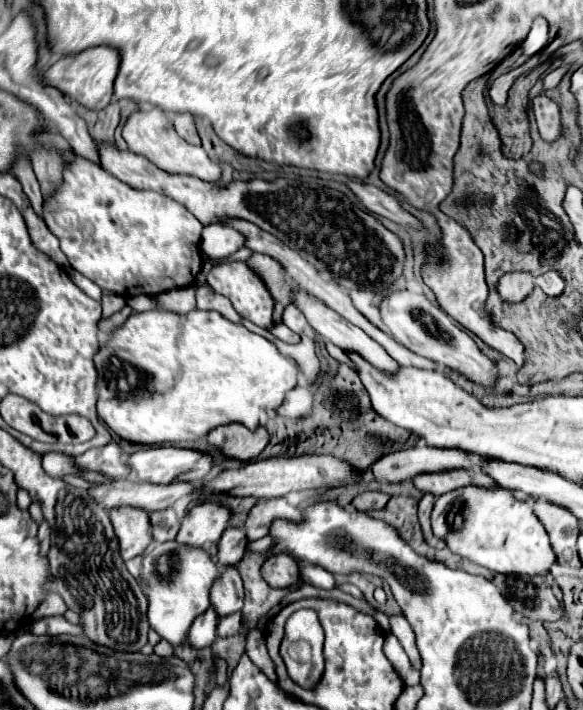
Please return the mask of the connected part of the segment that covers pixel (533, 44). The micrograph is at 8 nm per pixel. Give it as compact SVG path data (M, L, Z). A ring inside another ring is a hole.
M535 17L533 27L531 27L527 39L521 43L523 53L531 57L531 55L543 51L545 45L547 45L547 37L549 37L547 33L549 33L549 23L547 23L543 17Z

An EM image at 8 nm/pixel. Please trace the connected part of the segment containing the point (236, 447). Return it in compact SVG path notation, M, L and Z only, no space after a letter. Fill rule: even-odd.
M233 423L233 425L223 425L219 429L213 429L207 441L213 447L219 447L219 451L229 459L251 461L265 449L265 445L269 443L269 435L263 427L249 431L243 429L243 425Z

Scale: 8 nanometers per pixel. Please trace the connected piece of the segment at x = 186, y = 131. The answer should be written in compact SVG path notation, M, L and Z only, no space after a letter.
M181 113L175 121L175 131L191 145L201 145L201 139L197 135L197 129L195 129L195 121L193 121L193 115L189 113Z

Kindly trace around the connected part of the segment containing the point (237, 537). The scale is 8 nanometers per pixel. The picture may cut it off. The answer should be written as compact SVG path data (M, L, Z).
M229 527L223 537L219 539L219 563L223 567L235 567L247 551L247 537L245 531L239 531L235 527Z

